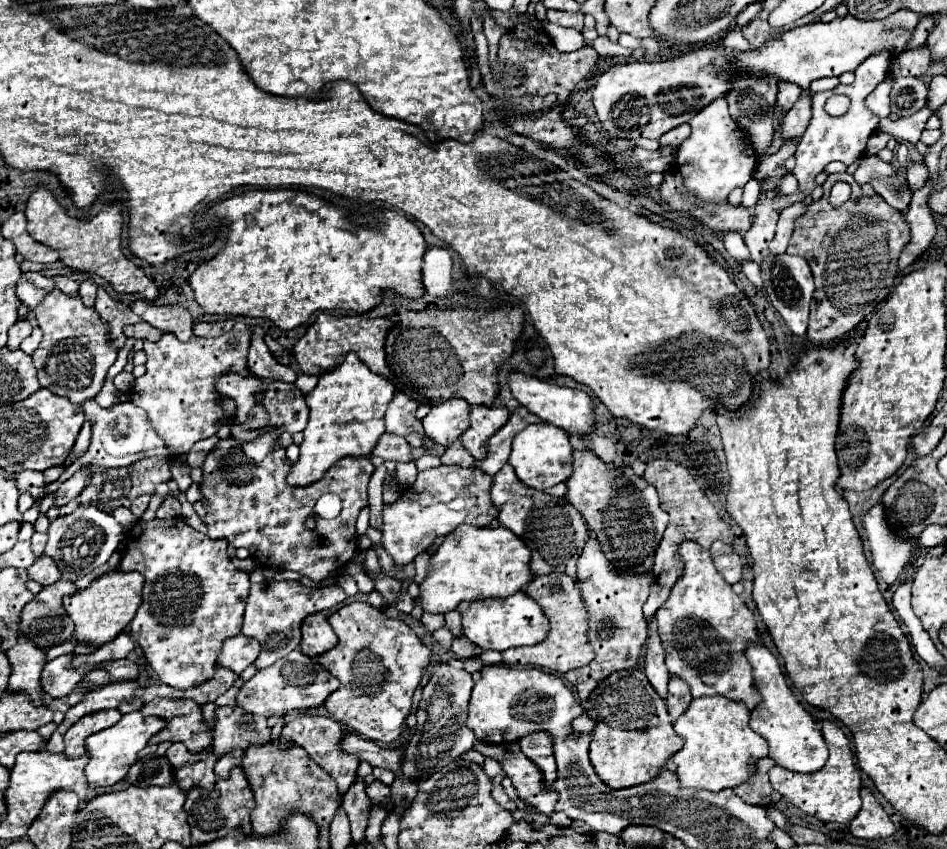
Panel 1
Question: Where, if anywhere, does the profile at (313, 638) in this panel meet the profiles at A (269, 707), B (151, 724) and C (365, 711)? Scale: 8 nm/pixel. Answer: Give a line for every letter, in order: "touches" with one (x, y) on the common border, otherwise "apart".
A: touches (305, 654)
B: apart
C: touches (335, 635)

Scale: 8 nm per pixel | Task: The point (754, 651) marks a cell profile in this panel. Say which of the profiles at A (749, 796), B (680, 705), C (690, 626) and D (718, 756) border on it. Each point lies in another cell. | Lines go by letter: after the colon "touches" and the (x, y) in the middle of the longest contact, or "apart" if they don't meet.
A: touches (772, 759)
B: apart
C: touches (752, 673)
D: touches (758, 733)

